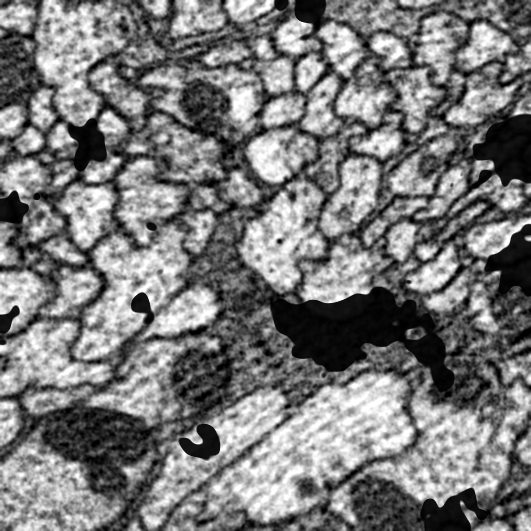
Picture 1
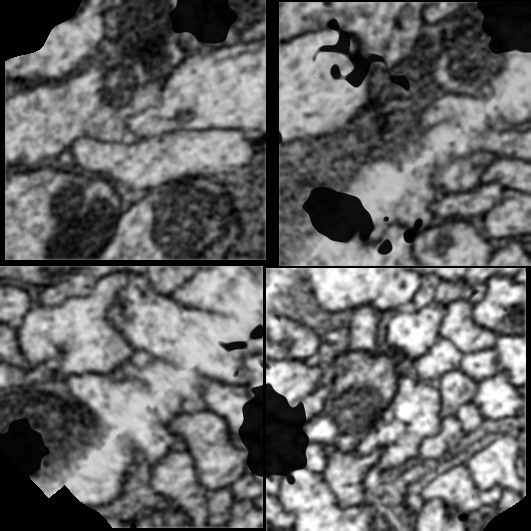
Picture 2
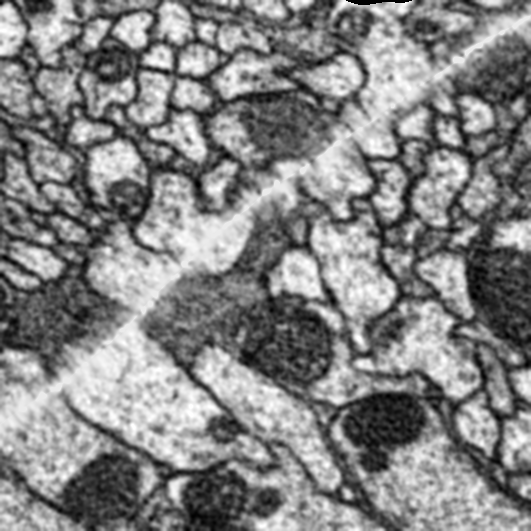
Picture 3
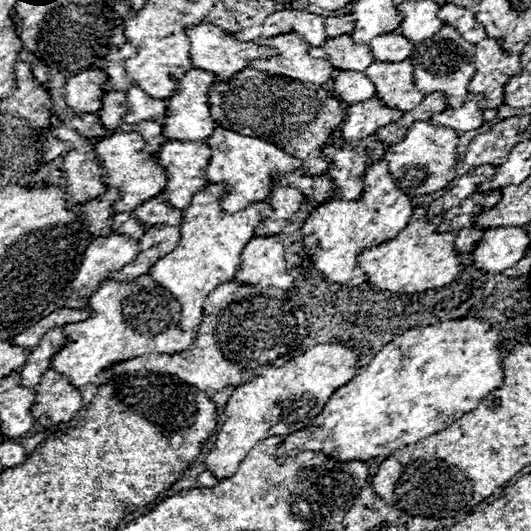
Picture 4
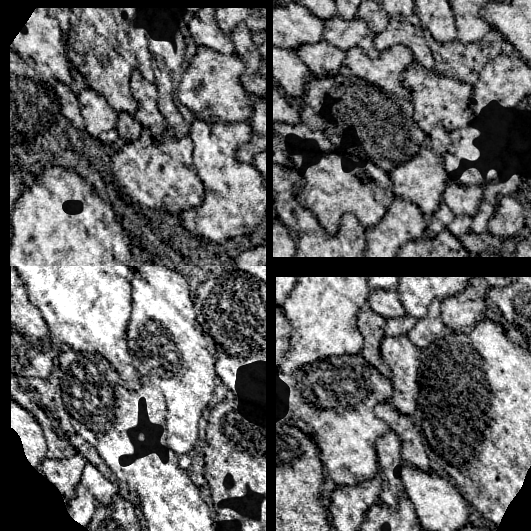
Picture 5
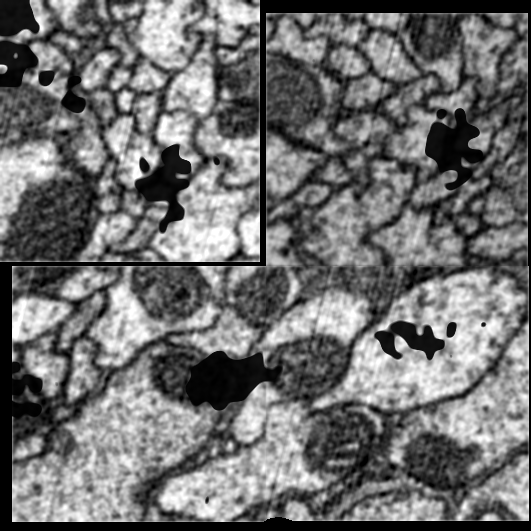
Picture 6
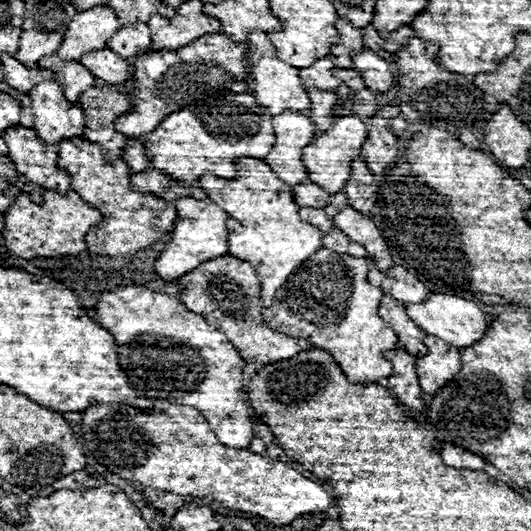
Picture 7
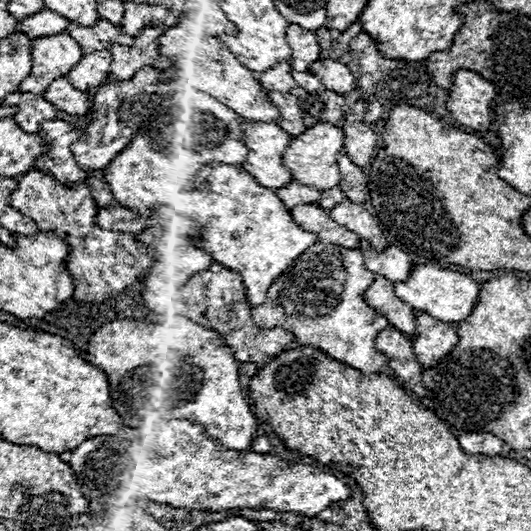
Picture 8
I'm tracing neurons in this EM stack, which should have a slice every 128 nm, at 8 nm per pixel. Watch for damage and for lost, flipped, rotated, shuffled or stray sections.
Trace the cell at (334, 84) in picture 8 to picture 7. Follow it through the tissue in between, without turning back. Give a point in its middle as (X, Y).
(375, 72)

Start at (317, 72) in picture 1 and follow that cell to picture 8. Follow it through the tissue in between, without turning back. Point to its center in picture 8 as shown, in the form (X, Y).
(42, 24)

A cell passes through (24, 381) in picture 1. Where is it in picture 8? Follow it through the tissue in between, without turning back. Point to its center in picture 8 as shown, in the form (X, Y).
(318, 294)

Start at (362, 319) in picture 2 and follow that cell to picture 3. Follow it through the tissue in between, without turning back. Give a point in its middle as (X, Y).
(213, 185)

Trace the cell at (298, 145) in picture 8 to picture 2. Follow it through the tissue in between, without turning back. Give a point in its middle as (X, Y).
(218, 463)

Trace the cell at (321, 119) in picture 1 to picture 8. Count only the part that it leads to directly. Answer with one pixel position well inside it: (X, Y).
(53, 57)

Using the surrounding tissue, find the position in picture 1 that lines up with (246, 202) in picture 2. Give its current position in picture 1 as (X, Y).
(261, 351)

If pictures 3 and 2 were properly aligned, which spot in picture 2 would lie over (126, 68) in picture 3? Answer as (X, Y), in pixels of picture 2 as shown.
(504, 326)

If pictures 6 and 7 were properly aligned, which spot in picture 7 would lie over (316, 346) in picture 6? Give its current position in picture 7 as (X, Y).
(164, 349)

